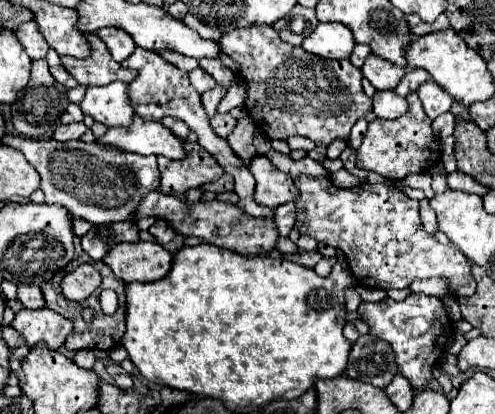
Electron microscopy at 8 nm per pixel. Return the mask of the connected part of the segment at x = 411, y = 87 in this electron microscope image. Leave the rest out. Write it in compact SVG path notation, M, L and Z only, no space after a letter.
M410 69L404 77L402 77L402 81L398 83L398 87L394 89L394 93L396 95L400 95L400 97L406 97L408 93L414 93L424 81L428 81L430 79L430 75L428 75L428 71L424 71L424 69Z

